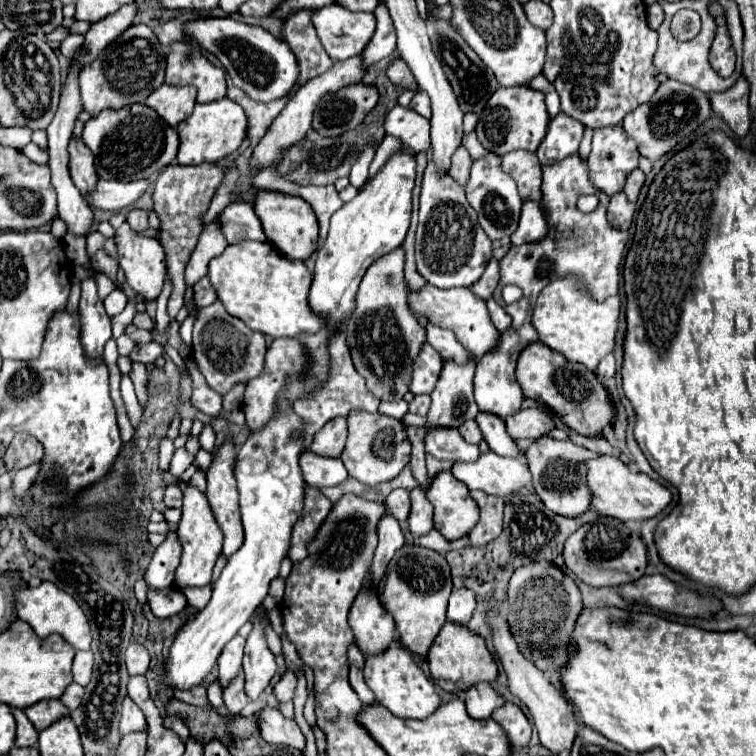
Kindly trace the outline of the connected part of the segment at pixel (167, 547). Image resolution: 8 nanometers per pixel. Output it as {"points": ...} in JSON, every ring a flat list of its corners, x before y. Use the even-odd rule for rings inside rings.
{"points":[[169,525,167,539,155,549,153,559,145,571,145,583,149,591,167,589,173,585,173,575,179,565,179,557,181,557,181,545,177,545,175,525]]}

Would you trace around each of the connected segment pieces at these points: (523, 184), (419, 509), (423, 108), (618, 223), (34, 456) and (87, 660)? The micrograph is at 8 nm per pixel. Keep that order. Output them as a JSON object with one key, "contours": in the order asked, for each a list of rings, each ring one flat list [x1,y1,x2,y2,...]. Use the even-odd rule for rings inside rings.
{"contours":[[[513,151,501,157,501,169,517,183,523,201,535,201,541,205,541,165,535,153]],[[415,487,411,491,411,511,409,511,409,531,415,537,415,541,423,535,427,535,433,529,433,507,425,497,425,491]],[[419,91,415,97,413,97,413,101,411,101,411,105,409,105,411,109,415,109,417,113,421,113,423,117,431,117,431,101,429,101,429,95,425,93,425,91]],[[617,193,611,197,609,209,607,209,609,223,619,231,629,231,635,219,635,205,625,197,625,193]],[[17,433,11,441,11,445,7,447,5,453,5,463,9,465,9,469,21,469,27,465,37,463,43,457,43,447,37,439,33,439,27,433]],[[77,651,73,659,73,679,81,687,85,687,93,673,93,653,91,651]]]}

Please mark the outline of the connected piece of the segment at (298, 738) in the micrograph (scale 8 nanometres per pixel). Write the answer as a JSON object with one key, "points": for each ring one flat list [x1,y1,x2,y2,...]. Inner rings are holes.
{"points":[[267,707,265,711,259,713,259,729,267,743,289,745,303,751,305,735,301,733,299,725,291,719,285,719,277,709]]}

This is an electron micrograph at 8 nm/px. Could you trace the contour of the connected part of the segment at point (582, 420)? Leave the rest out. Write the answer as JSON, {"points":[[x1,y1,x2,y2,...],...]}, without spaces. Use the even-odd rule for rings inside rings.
{"points":[[535,341,521,351,517,359,515,375,525,397,541,401,547,407,551,407,559,415,559,419,569,429,577,431,579,435,585,435,585,437,601,435,603,427,611,423,613,419,615,407,611,405,607,391,603,389,599,379,593,375,593,371,585,369,585,365,581,363,567,361,561,353,549,349,541,341]]}

